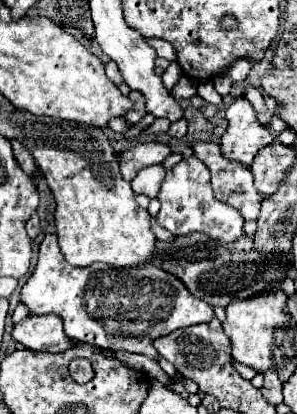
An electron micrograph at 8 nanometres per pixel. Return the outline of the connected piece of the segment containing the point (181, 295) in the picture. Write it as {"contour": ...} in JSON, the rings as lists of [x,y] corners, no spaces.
{"contour":[[[45,235],[39,245],[37,265],[21,289],[21,301],[33,315],[59,315],[69,339],[111,351],[141,353],[151,359],[159,357],[151,345],[153,339],[189,327],[189,317],[213,317],[213,307],[193,297],[177,277],[157,265],[89,265],[87,269],[67,265],[55,235]]]}

